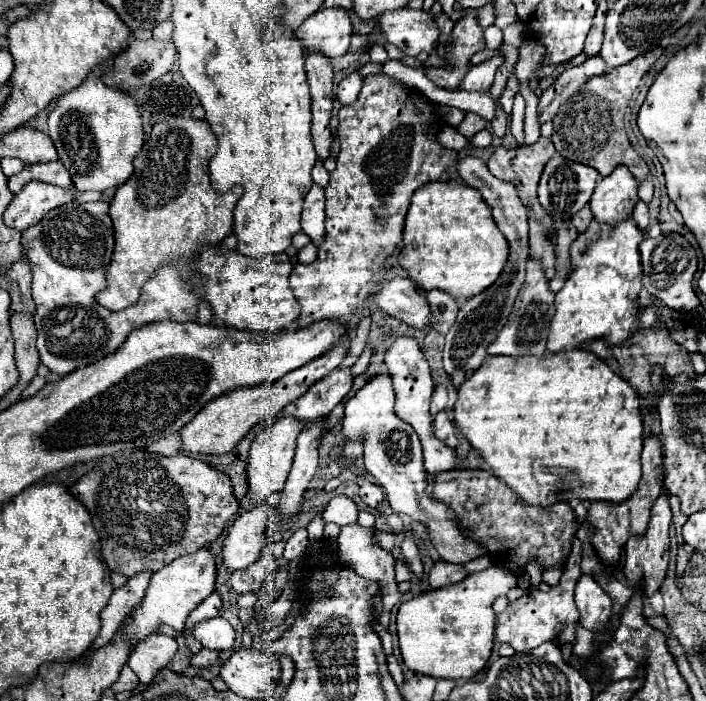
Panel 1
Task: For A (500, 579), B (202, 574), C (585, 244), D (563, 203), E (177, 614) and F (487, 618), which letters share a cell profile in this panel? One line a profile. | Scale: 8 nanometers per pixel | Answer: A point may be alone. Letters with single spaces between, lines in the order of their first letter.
A F
B E
C
D

